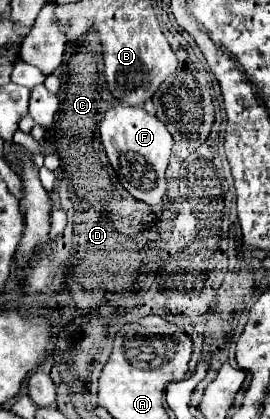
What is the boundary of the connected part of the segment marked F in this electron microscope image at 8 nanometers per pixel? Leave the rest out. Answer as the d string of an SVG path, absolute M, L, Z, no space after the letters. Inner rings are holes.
M117 105L105 113L99 131L101 131L101 143L107 151L107 157L121 185L135 199L147 205L157 205L167 189L165 169L169 165L169 155L173 145L173 137L167 131L167 127L157 117L151 117L143 107Z

